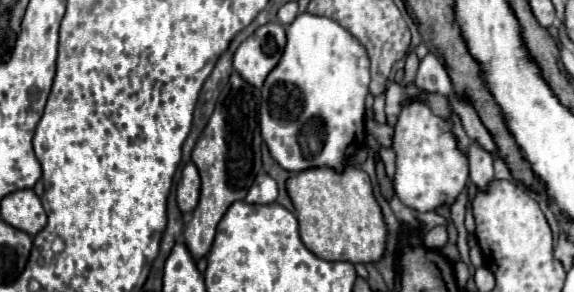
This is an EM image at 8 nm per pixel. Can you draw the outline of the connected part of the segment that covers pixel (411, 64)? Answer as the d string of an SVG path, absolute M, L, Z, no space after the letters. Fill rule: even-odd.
M410 52L408 54L408 58L406 58L406 76L404 76L404 82L402 82L402 86L404 84L410 84L410 82L414 82L414 76L416 76L416 70L418 70L418 58L416 58L416 54L414 52Z

